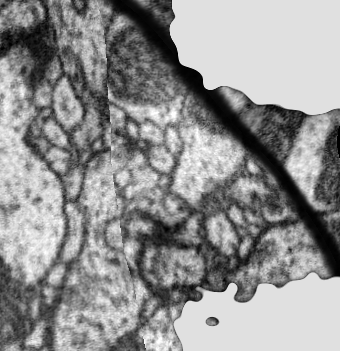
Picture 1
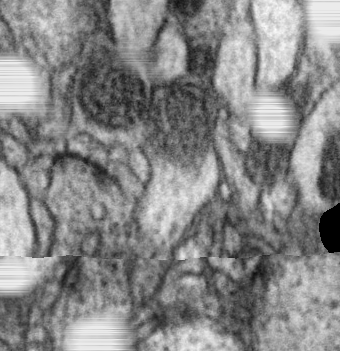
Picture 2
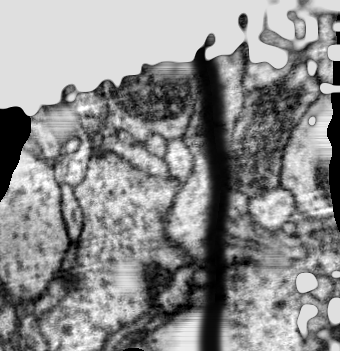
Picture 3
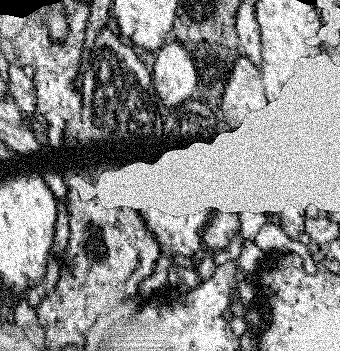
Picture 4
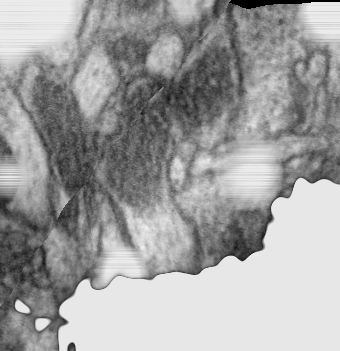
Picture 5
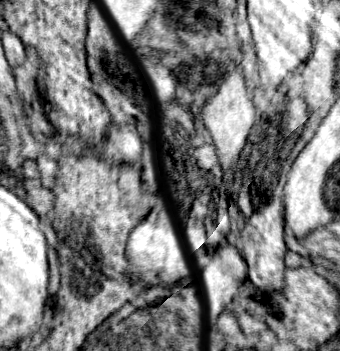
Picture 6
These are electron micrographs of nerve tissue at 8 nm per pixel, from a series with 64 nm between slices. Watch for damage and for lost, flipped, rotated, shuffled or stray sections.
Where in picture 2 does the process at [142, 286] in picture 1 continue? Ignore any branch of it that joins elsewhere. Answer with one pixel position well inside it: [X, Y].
[146, 273]

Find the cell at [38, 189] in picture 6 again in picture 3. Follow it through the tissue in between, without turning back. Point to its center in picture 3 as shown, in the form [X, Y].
[73, 216]

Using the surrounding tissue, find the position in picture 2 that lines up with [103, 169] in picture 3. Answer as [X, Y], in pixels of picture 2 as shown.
[69, 172]

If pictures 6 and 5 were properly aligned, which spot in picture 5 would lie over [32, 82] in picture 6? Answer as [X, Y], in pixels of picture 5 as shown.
[308, 88]

